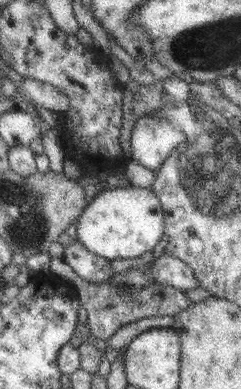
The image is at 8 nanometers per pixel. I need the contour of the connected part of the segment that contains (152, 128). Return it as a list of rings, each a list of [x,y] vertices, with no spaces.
[[[153,113],[135,121],[129,140],[129,160],[155,171],[170,154],[175,144],[183,142],[181,129],[165,119],[155,119]]]

